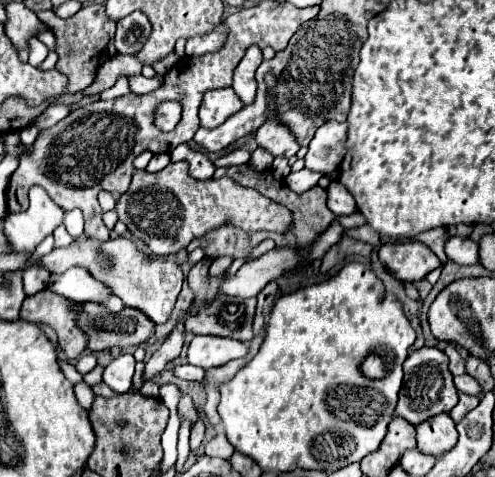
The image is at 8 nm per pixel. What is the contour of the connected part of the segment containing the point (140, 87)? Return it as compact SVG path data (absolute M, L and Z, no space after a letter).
M135 75L129 76L128 81L131 93L142 95L159 88L163 82L163 77L156 75L156 77L146 78L142 75Z

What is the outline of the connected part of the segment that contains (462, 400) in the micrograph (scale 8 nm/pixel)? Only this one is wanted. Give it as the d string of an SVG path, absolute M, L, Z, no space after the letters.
M459 394L459 402L457 402L457 406L449 412L449 416L453 418L455 424L459 424L459 422L463 420L463 416L465 416L469 410L473 410L477 404L479 404L479 398L477 398L477 396Z

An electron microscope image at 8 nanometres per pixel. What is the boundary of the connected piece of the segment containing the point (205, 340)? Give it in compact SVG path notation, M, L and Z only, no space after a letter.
M195 336L189 344L189 364L201 366L205 370L223 366L229 360L237 360L247 356L245 342L231 342L231 338L215 338L215 336Z

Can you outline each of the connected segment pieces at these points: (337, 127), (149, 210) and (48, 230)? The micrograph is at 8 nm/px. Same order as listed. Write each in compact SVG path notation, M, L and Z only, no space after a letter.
M325 122L317 128L315 138L309 144L309 152L305 156L305 168L329 174L343 160L346 153L347 122Z
M171 162L157 174L137 170L131 180L129 192L119 198L115 210L127 230L135 238L143 240L157 256L175 254L183 250L193 238L199 238L207 230L231 220L235 220L235 226L245 232L285 232L291 226L291 212L285 206L263 198L253 188L235 184L227 176L219 180L199 182L189 176L187 162Z
M33 186L29 192L29 208L19 214L9 214L5 218L3 230L13 246L19 252L33 252L39 242L53 234L53 230L63 222L63 210L47 198L47 192L39 186Z

